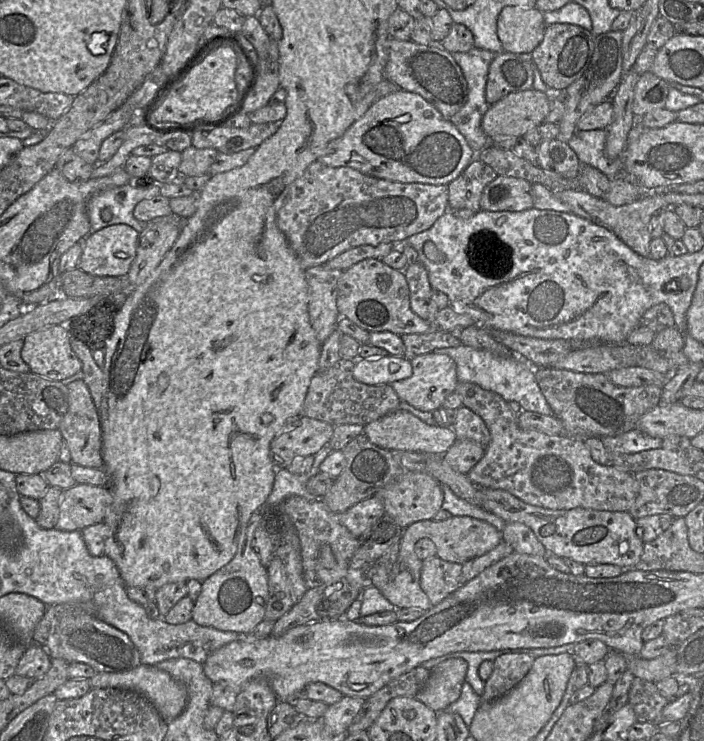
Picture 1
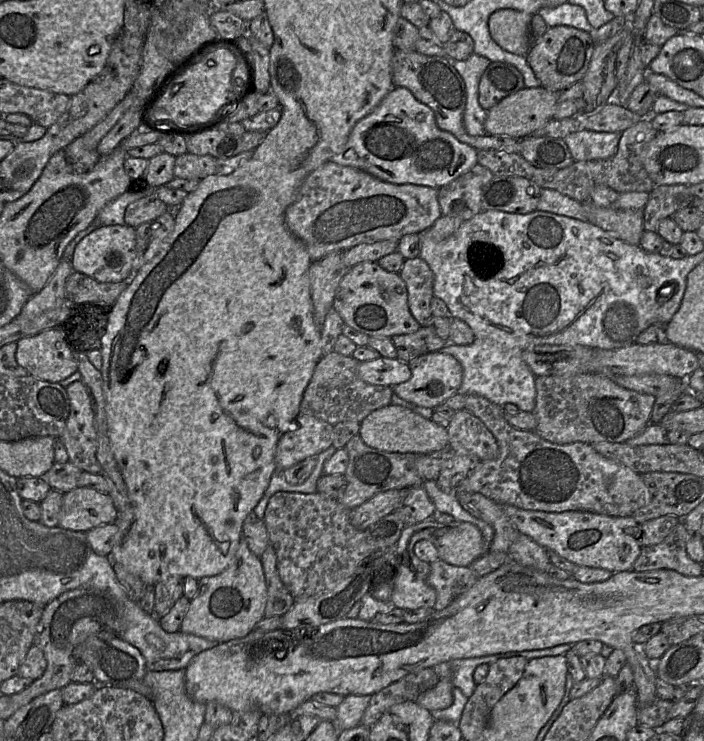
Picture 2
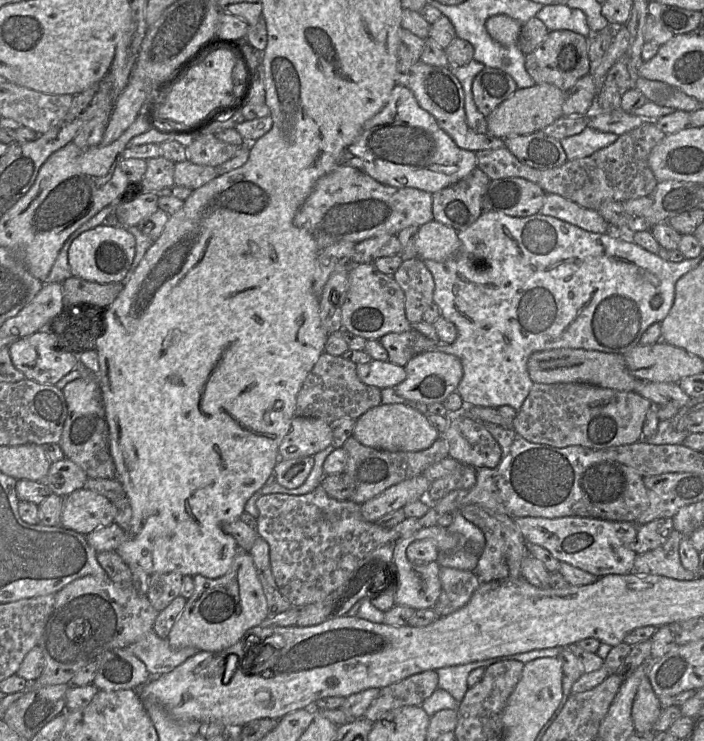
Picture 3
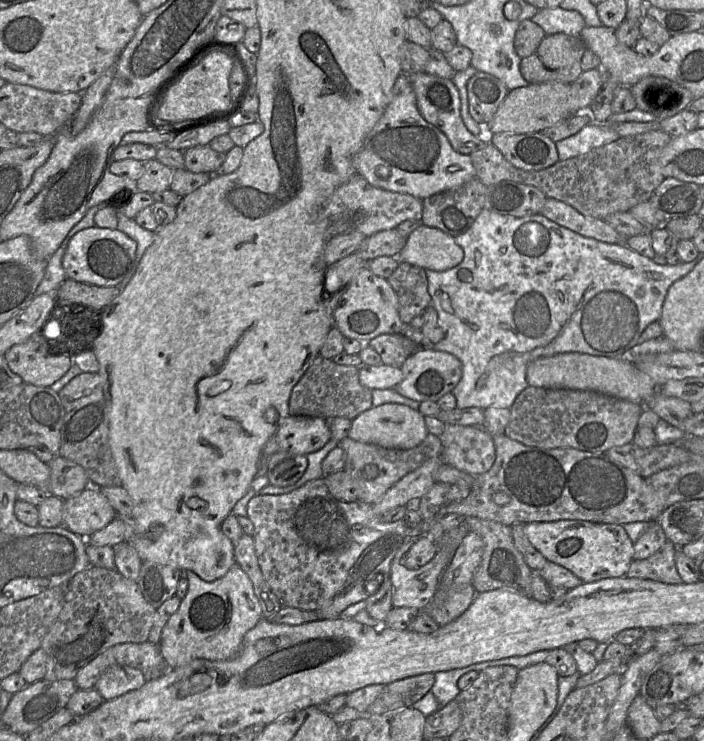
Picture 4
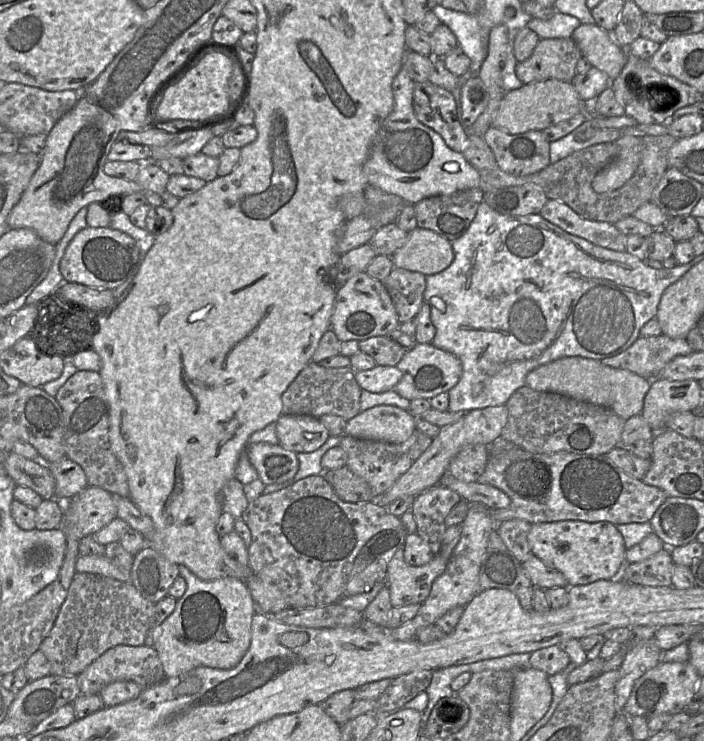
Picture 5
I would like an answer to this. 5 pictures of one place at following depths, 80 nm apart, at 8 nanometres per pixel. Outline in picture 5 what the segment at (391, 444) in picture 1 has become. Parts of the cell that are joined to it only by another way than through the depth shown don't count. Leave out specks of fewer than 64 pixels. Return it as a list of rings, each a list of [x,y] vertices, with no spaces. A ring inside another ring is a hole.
[[[377,405],[347,420],[345,434],[357,438],[401,443],[416,430],[417,417],[394,405]]]

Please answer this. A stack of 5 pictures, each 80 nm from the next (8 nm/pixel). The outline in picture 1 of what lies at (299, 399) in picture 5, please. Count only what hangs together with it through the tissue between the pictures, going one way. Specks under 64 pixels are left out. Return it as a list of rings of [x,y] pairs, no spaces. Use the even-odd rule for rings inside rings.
[[[341,358],[332,367],[313,376],[302,406],[302,416],[325,421],[333,427],[342,424],[366,425],[401,409],[401,399],[391,384],[367,385],[355,380],[355,361]]]

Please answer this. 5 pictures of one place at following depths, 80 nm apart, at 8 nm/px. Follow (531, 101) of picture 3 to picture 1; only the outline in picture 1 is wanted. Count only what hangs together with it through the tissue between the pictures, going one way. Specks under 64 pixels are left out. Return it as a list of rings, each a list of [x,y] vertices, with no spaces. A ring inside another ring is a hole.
[[[535,89],[512,92],[490,105],[482,118],[482,129],[489,138],[522,137],[544,123],[550,111],[551,93]]]

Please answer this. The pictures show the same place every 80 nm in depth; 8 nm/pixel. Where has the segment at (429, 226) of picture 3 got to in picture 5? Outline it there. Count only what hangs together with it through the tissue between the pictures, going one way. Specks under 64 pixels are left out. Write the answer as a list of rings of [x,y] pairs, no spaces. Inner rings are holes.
[[[416,227],[408,235],[404,246],[392,256],[394,267],[425,276],[440,273],[454,259],[452,244],[439,234]]]

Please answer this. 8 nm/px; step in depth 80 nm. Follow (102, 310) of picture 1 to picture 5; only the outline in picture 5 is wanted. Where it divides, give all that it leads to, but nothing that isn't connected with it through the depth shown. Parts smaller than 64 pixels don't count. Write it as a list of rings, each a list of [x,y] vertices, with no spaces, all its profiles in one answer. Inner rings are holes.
[[[57,292],[42,299],[38,303],[38,309],[38,318],[29,337],[34,340],[43,354],[73,358],[78,353],[93,350],[93,338],[99,328],[98,314],[104,311],[93,311],[83,307],[69,301]]]

